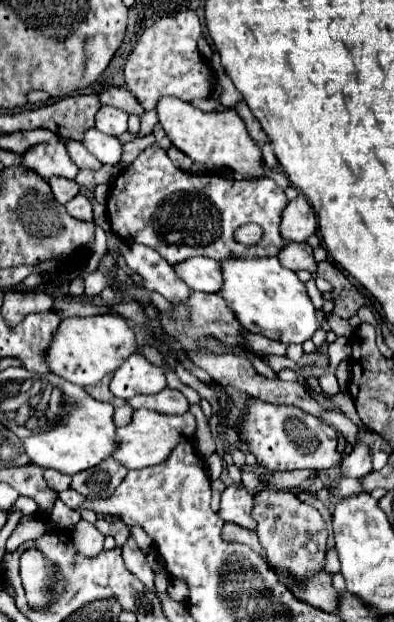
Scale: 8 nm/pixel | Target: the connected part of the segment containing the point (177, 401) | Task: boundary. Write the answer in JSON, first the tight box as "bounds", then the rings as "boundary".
{"bounds":[127,388,189,414],"boundary":[[[163,388],[161,392],[151,394],[151,396],[135,396],[127,400],[127,404],[133,410],[147,408],[161,414],[185,414],[189,410],[187,398],[179,390],[173,390],[173,388]]]}

